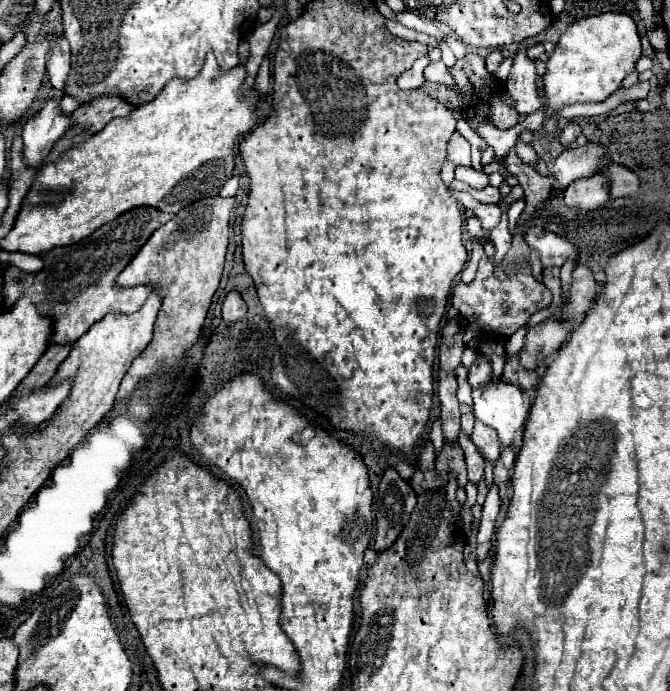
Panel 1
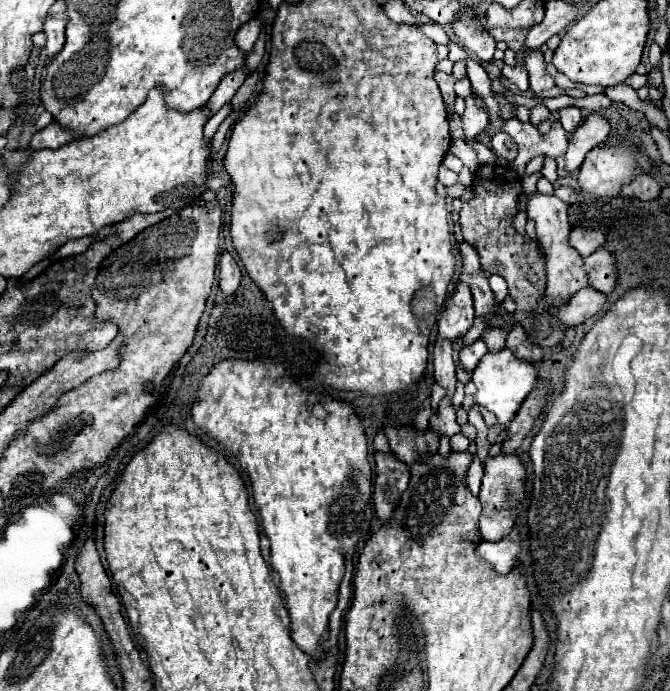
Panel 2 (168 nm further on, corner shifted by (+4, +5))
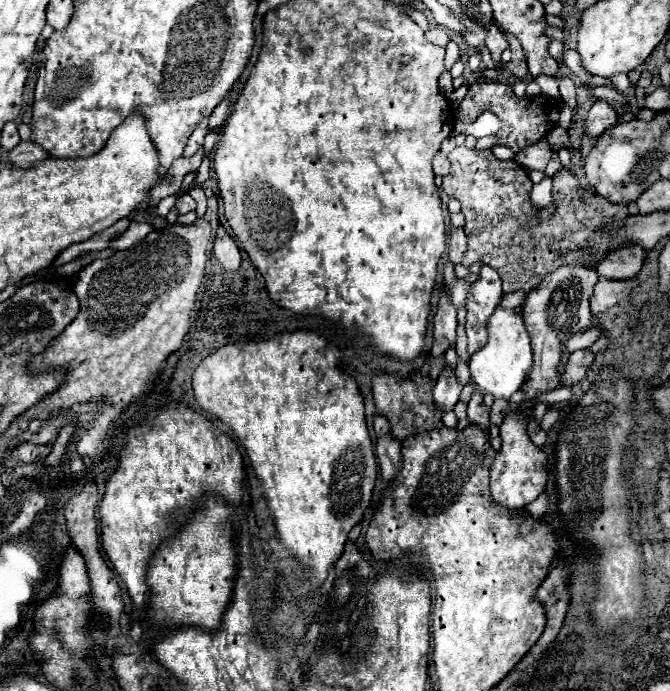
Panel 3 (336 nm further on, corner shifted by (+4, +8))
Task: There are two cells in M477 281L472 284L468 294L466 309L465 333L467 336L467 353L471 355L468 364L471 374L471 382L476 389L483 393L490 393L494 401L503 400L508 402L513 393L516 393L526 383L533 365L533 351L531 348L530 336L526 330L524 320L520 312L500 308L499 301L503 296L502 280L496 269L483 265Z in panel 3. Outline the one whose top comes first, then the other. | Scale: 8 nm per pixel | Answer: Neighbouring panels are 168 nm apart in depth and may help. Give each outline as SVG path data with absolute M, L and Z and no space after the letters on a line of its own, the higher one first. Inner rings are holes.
M483 265L468 294L465 333L467 353L471 356L488 342L488 318L498 308L503 296L502 280L496 269Z
M500 307L488 318L487 330L488 342L470 357L471 382L481 392L490 393L494 401L504 399L508 402L513 393L521 390L530 375L533 365L530 336L520 312Z

